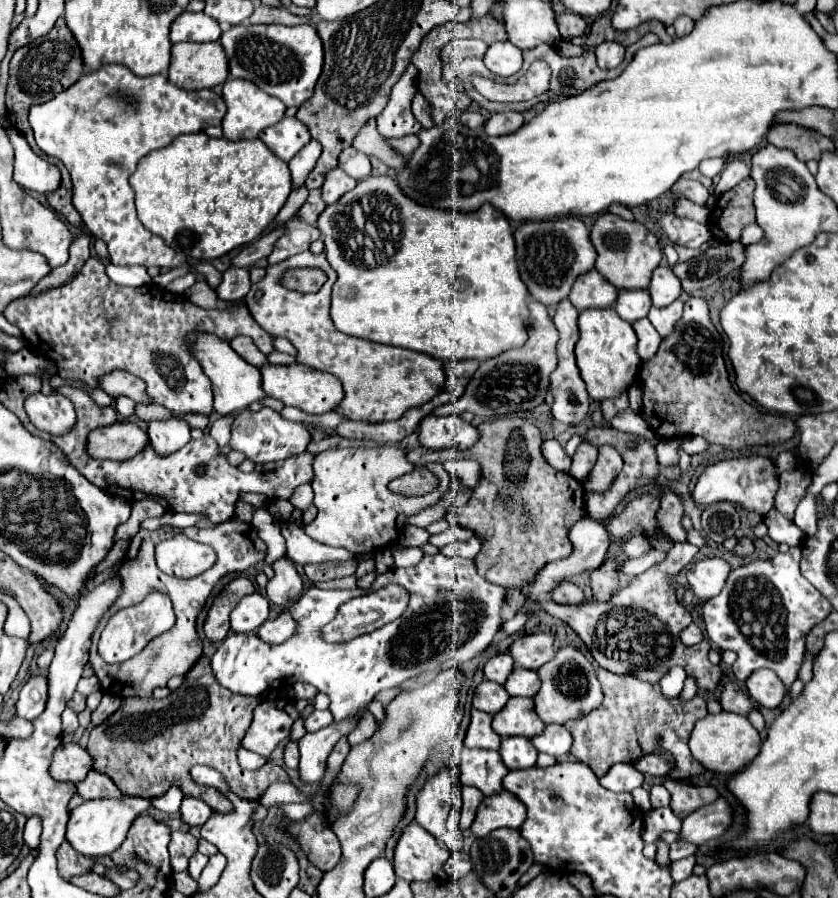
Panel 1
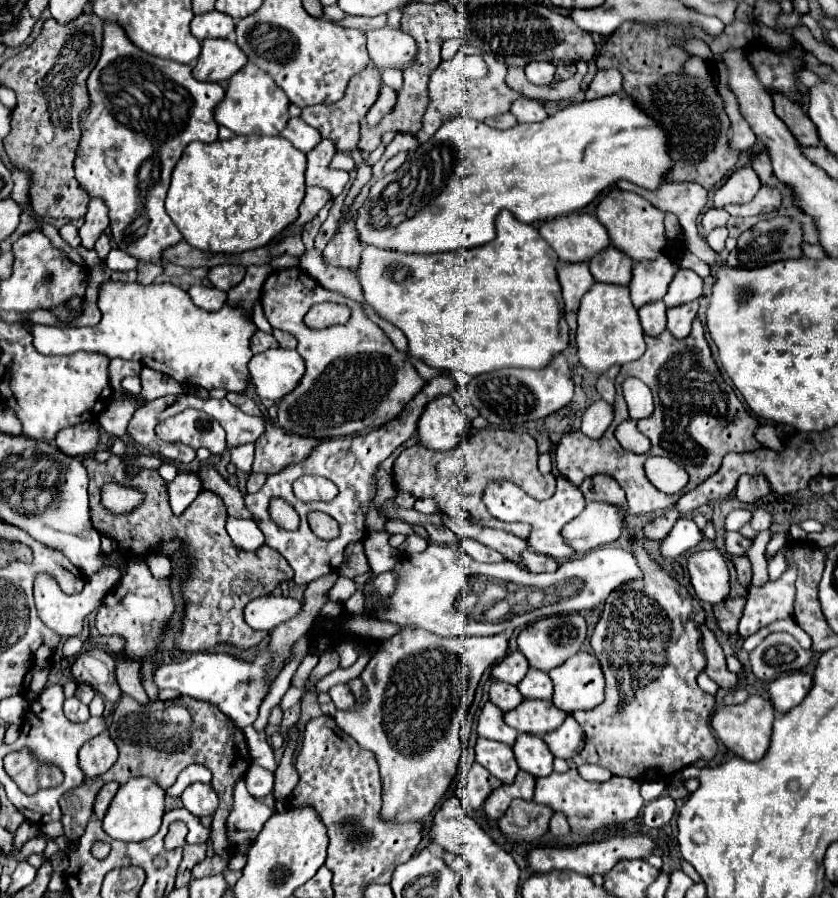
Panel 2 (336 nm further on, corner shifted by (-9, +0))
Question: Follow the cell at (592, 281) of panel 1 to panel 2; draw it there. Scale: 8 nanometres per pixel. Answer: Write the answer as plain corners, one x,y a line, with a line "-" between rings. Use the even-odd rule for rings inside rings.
608,246
590,260
590,272
598,282
610,282
622,286
630,282
632,266
634,262
614,246

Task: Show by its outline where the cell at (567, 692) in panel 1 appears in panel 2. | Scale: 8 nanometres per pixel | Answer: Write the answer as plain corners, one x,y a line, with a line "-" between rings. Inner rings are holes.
578,652
548,674
554,682
552,702
566,714
572,714
576,710
592,710
602,704
604,674
594,654

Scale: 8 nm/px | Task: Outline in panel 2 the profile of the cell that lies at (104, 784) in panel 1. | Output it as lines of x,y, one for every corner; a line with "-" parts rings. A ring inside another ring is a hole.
108,782
108,784
102,786
102,790
98,792
96,802
94,802
94,816
96,816
96,818
104,818
104,814
106,814
106,810
108,810
108,806
110,806
110,802
112,802
118,786
120,786
118,782

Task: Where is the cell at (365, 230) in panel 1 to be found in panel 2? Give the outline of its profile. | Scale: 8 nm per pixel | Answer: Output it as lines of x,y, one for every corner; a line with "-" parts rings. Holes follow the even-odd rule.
508,210
500,212
496,232
490,244
448,254
400,254
374,246
364,248
358,268
364,300
404,332
414,358
422,358
428,366
446,372
464,370
474,378
502,368
542,370
554,354
562,354
568,348
570,334
564,322
564,302
556,276
558,256
532,224
518,222

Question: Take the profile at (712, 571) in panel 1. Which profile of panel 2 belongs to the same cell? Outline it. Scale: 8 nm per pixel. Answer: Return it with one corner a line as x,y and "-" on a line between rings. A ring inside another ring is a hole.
700,550
688,558
688,574
694,586
694,592
700,600
720,604
728,598
730,592
730,570
728,562
720,550

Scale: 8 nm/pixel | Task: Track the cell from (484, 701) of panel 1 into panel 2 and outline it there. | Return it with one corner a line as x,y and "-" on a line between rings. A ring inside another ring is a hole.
494,682
492,688
490,688
490,702
494,702
502,712
514,710
522,700
524,700
522,694
520,694
518,688
512,686
512,684

